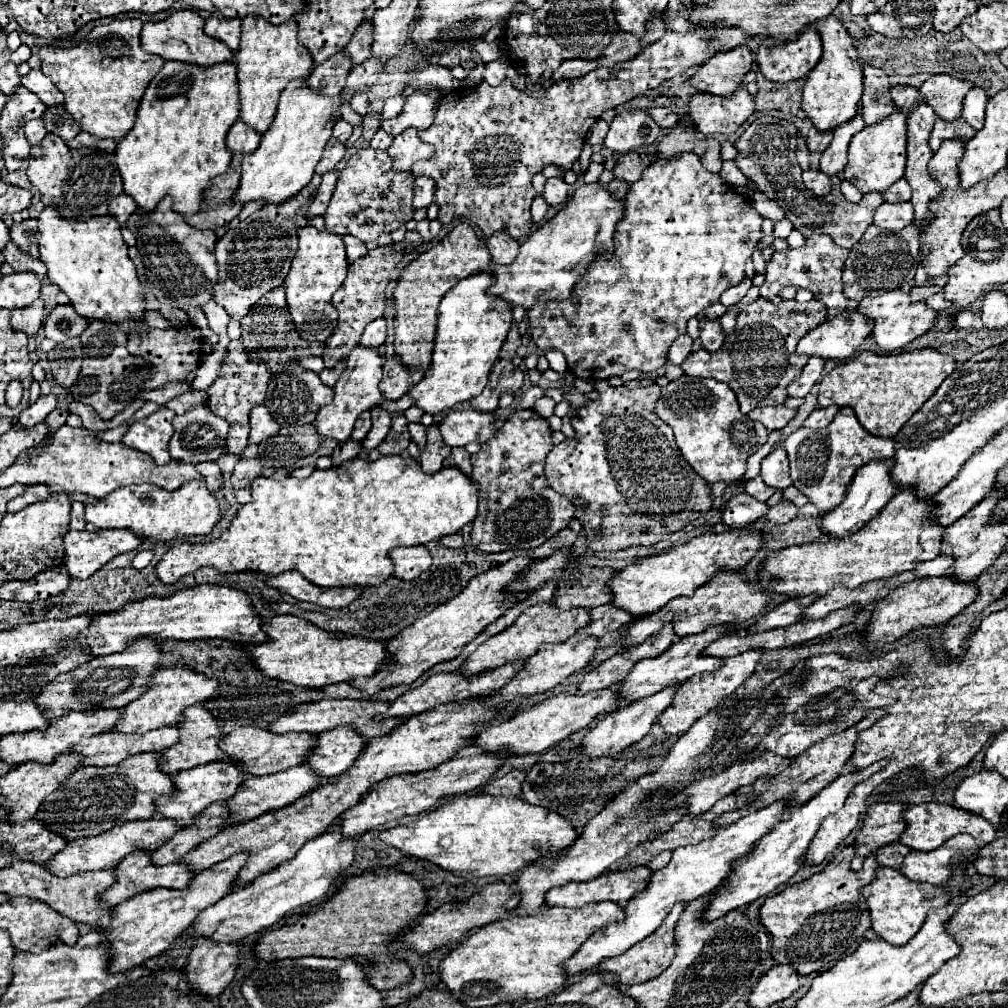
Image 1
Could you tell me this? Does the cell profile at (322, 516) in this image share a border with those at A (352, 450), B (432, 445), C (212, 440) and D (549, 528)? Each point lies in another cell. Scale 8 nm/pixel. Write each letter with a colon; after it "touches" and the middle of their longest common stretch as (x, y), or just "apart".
A: touches (345, 460)
B: touches (427, 472)
C: apart
D: touches (478, 497)

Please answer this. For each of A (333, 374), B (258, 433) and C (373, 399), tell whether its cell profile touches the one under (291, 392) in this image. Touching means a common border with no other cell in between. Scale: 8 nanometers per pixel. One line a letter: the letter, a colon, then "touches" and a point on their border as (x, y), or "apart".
A: touches (322, 382)
B: touches (272, 415)
C: touches (324, 405)

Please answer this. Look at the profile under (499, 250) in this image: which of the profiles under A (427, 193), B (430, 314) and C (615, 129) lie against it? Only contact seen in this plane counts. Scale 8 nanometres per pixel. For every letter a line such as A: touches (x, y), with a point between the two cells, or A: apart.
A: apart
B: touches (489, 251)
C: apart

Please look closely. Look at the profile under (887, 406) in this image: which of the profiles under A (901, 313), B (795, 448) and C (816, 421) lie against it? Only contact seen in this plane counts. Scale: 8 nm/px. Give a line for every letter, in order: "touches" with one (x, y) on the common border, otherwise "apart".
A: touches (889, 352)
B: touches (862, 424)
C: touches (829, 404)

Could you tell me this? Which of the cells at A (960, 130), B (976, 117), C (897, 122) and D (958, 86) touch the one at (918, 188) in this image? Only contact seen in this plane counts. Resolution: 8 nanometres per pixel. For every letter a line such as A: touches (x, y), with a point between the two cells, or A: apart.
A: touches (930, 135)
B: apart
C: touches (905, 144)
D: touches (932, 108)

